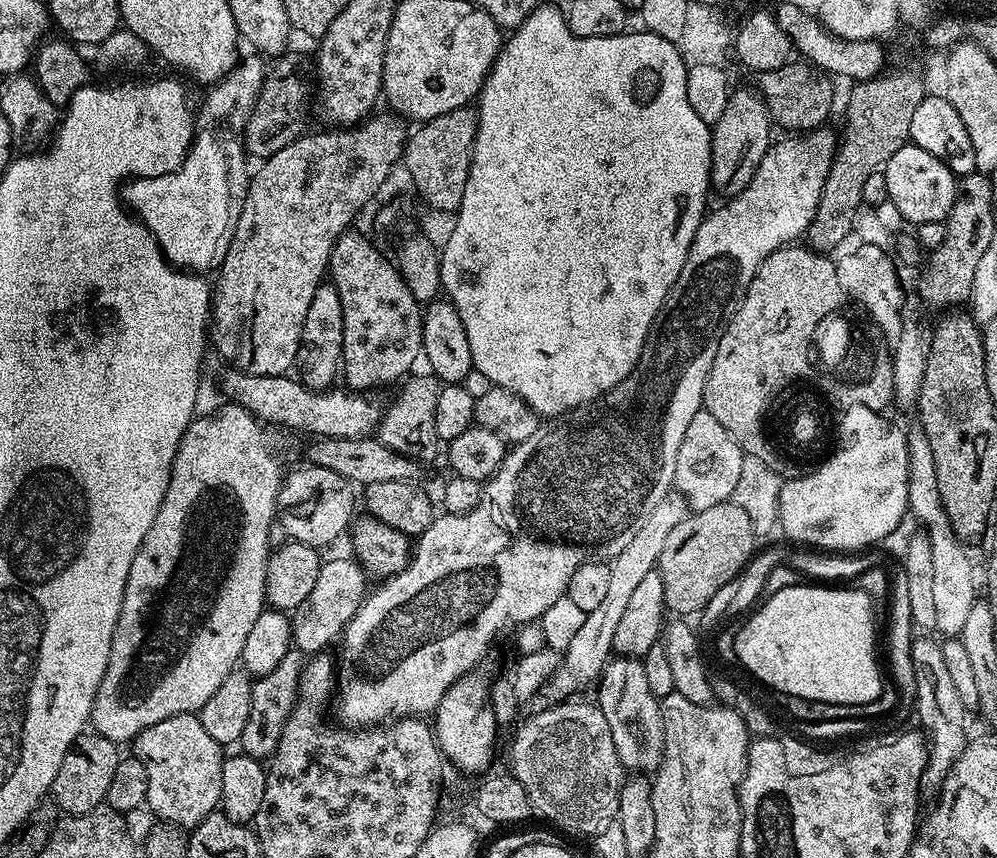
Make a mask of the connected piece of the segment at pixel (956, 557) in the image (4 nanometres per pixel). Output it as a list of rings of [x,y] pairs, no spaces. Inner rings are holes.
[[[914,428],[907,433],[908,437],[908,507],[909,513],[921,524],[926,531],[931,546],[933,559],[933,603],[935,610],[935,629],[942,632],[943,637],[957,637],[962,626],[966,624],[970,607],[976,603],[976,582],[974,570],[967,552],[964,550],[963,541],[955,530],[953,524],[942,506],[941,495],[938,493],[937,470],[930,444],[919,428]]]

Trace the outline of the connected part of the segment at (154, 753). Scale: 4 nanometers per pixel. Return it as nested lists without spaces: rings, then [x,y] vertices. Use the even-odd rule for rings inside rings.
[[[199,715],[171,716],[131,741],[135,755],[146,766],[148,779],[147,807],[161,821],[191,830],[217,811],[222,794],[222,766],[225,749],[202,726]]]

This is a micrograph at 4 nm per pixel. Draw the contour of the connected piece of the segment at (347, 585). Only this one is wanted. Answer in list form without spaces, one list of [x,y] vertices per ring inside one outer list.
[[[325,559],[318,570],[314,588],[306,595],[306,600],[291,613],[292,643],[295,651],[305,654],[320,654],[335,645],[343,637],[344,628],[354,618],[354,614],[364,602],[369,591],[370,577],[355,559]]]

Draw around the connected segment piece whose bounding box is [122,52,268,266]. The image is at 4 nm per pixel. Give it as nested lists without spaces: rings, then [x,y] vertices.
[[[250,52],[205,91],[208,93],[200,108],[198,104],[192,145],[182,166],[160,176],[137,176],[123,185],[123,203],[146,225],[173,266],[179,260],[224,256],[224,250],[232,241],[251,180],[248,156],[240,135],[256,105],[268,69],[263,60],[259,53]]]

